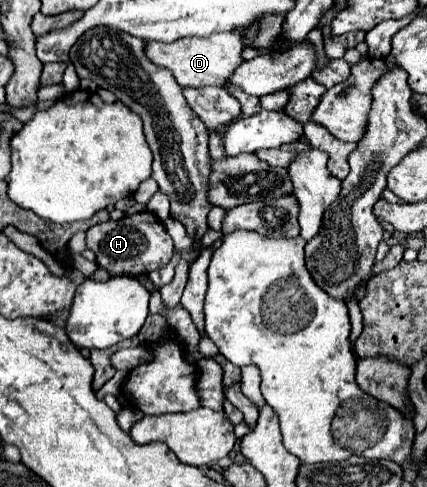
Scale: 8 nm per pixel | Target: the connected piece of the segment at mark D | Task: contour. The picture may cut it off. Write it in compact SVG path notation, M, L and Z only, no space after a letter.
M222 32L220 36L208 36L208 38L184 38L176 40L172 44L160 44L160 42L148 42L146 44L146 56L164 68L170 68L176 82L180 86L228 86L228 80L232 72L244 62L242 50L246 48L240 40L242 36L238 32Z

